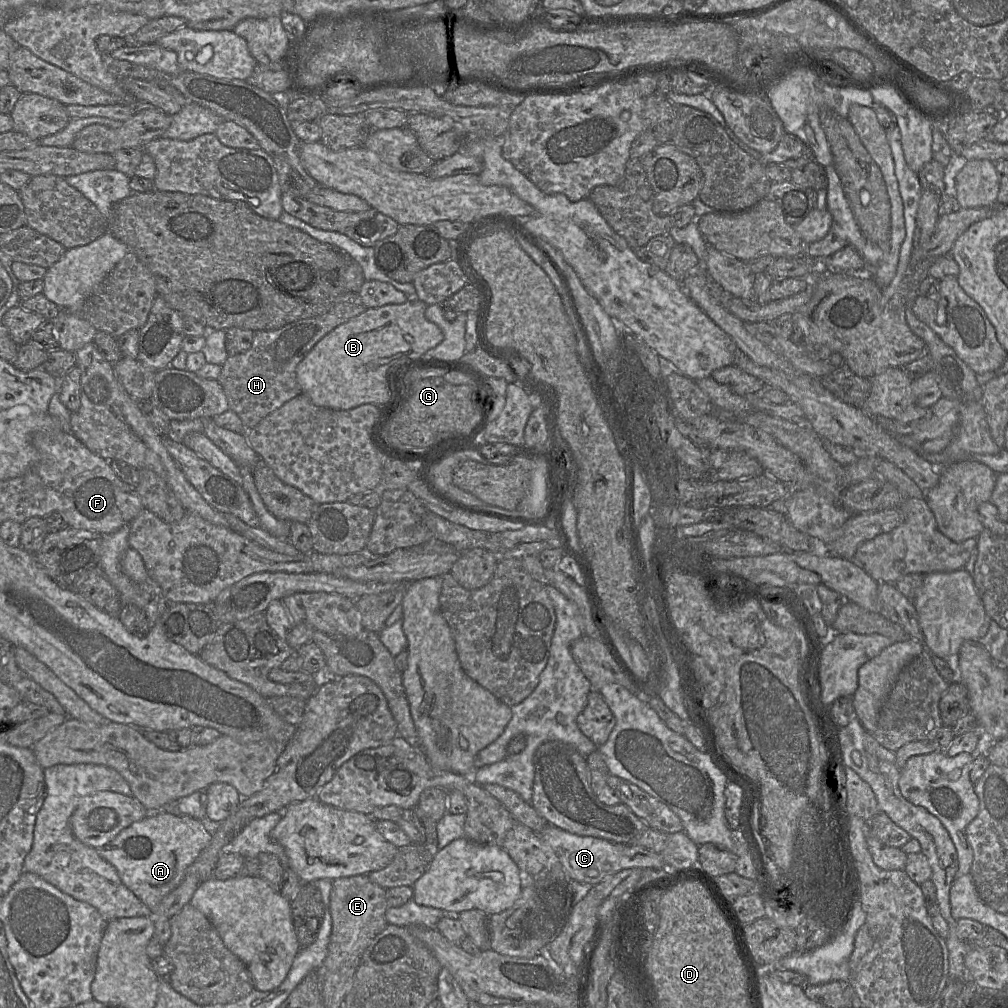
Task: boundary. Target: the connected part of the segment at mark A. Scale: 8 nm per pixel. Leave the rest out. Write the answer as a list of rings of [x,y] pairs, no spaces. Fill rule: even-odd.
[[[167,812],[149,813],[97,850],[116,869],[123,884],[149,907],[152,915],[152,910],[159,906],[164,897],[180,885],[186,870],[211,838],[212,834],[199,819]]]

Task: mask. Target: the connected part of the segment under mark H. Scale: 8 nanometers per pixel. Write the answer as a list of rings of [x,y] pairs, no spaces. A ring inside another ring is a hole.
[[[346,292],[337,299],[335,304],[326,313],[322,315],[297,320],[276,330],[255,331],[252,345],[247,351],[227,357],[222,365],[217,380],[223,388],[228,401],[229,410],[232,410],[239,416],[246,430],[247,428],[251,428],[258,424],[271,412],[301,393],[301,387],[296,378],[297,365],[325,335],[337,326],[358,316],[366,309],[367,308],[358,293]]]

